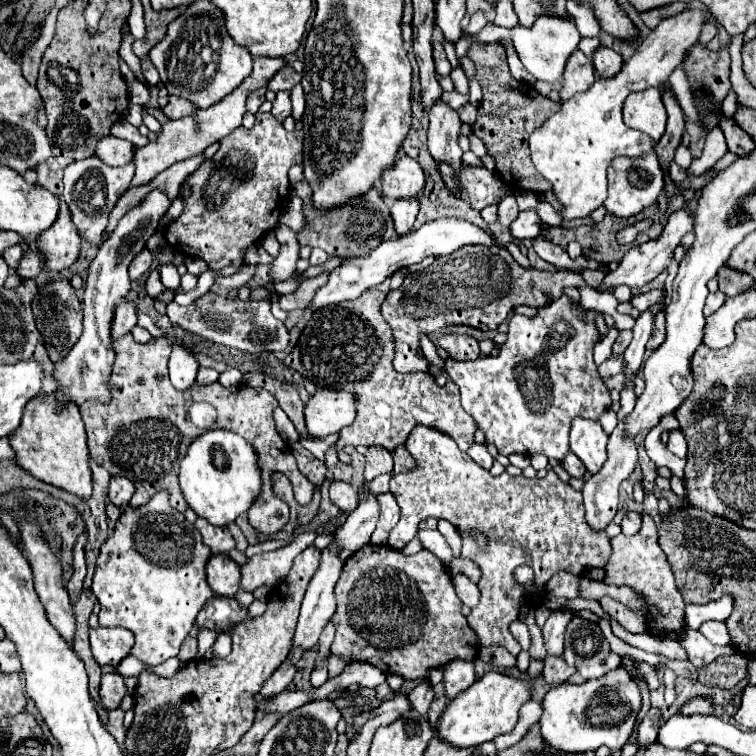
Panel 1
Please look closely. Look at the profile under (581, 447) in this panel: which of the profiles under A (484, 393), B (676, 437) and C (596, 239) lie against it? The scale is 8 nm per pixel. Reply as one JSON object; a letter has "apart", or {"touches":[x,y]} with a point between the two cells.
{"A":{"touches":[571,424]},"B":"apart","C":"apart"}

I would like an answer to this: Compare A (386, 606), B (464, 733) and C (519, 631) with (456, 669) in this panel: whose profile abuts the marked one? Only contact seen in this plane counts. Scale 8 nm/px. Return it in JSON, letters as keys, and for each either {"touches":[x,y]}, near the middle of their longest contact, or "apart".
{"A":{"touches":[459,658]},"B":{"touches":[463,690]},"C":"apart"}

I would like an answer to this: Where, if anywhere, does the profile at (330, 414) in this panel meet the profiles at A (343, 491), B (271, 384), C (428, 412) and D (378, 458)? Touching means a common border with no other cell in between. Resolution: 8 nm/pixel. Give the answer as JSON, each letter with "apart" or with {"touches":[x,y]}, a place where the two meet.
{"A":"apart","B":{"touches":[304,421]},"C":{"touches":[354,402]},"D":"apart"}

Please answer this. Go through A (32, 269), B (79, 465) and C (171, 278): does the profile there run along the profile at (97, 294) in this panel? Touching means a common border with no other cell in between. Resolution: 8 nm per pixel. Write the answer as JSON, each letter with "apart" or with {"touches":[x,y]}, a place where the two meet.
{"A":"apart","B":{"touches":[65,408]},"C":"apart"}

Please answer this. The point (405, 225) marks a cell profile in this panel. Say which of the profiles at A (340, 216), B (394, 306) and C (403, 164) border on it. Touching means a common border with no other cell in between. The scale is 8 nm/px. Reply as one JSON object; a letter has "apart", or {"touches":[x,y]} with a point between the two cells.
{"A":{"touches":[392,221]},"B":"apart","C":{"touches":[406,197]}}

